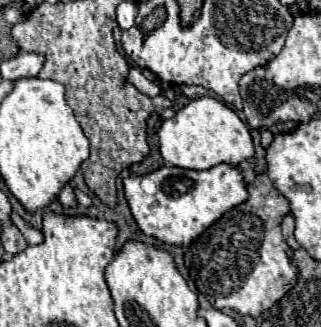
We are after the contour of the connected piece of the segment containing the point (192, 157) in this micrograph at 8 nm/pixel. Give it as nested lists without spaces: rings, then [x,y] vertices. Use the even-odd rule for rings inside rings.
[[[200,97],[180,109],[172,119],[162,121],[158,129],[160,155],[166,165],[182,169],[210,169],[218,163],[238,165],[254,155],[254,145],[248,127],[242,119],[214,97]]]

